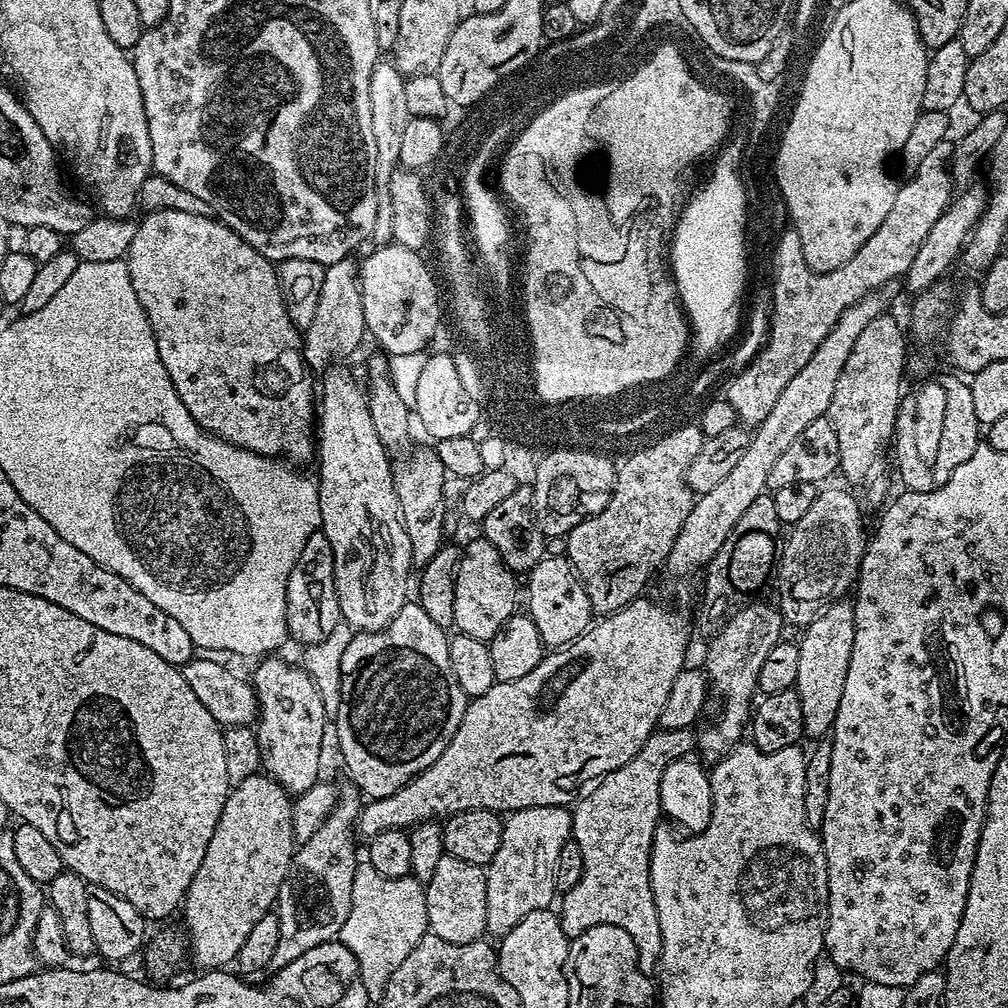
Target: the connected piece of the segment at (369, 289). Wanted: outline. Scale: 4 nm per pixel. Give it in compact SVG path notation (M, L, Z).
M391 242L373 250L358 268L367 333L373 335L391 357L425 351L428 343L424 341L424 310L428 308L426 300L430 300L426 296L434 296L434 291L440 288L439 281L428 270L422 256L408 247Z

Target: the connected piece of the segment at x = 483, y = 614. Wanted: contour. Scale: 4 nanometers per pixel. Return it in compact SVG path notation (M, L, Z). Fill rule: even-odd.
M477 538L463 545L460 565L455 574L454 586L454 628L456 632L470 634L485 642L492 640L498 630L517 611L516 580L517 573L511 572L502 560L502 554L494 550L488 540Z

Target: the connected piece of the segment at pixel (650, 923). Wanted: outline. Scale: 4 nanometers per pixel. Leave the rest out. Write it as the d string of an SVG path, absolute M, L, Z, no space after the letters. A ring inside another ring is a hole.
M660 728L653 732L650 738L646 738L642 750L638 750L638 754L634 754L634 758L630 758L626 766L618 766L618 770L600 777L595 787L585 791L571 809L571 839L576 840L582 850L584 869L582 878L578 878L578 886L563 893L559 901L561 904L560 908L558 904L558 915L562 930L571 938L582 930L590 930L590 926L599 924L622 926L630 934L630 938L634 938L640 969L646 973L651 973L659 965L662 950L662 930L658 930L658 910L654 906L654 894L650 890L650 854L654 834L662 820L659 783L666 766L675 760L685 759L695 747L696 734L692 728L676 730Z

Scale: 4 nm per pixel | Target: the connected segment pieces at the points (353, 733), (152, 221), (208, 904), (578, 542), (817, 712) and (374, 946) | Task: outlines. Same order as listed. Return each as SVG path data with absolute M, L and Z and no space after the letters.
M409 602L394 614L392 621L377 632L356 632L342 655L341 702L334 719L334 737L345 758L343 771L356 785L361 797L381 800L394 790L404 788L426 766L430 766L446 750L470 697L458 686L450 666L449 633L426 615L418 602Z
M158 210L149 212L136 225L134 242L130 242L126 263L130 270L130 282L134 286L134 294L138 294L138 302L142 302L142 310L148 316L150 326L154 330L154 338L158 342L158 358L162 358L162 366L166 366L166 374L174 382L174 390L178 390L178 398L182 398L182 406L190 410L190 418L199 428L236 445L256 452L259 456L275 456L287 458L289 461L311 461L314 456L314 392L312 396L312 376L301 348L302 336L290 322L288 311L284 305L284 294L280 291L280 279L276 277L276 264L267 260L250 242L243 240L233 228L212 216L186 214L186 210Z
M267 774L250 776L229 791L228 797L226 798L226 806L222 806L222 818L218 818L218 826L214 826L214 838L210 838L210 846L206 846L206 858L202 858L202 866L198 866L198 874L194 874L194 878L188 887L188 893L184 895L184 903L182 905L182 913L184 912L184 921L182 921L182 924L186 929L186 935L188 937L190 960L191 963L194 962L200 967L197 969L220 970L228 966L231 960L233 963L239 957L242 946L246 942L246 934L250 934L252 927L265 914L273 911L276 896L280 893L282 882L290 870L294 859L294 849L297 847L296 839L292 833L292 802L293 797L284 789L284 786Z
M694 428L676 432L673 438L664 440L652 458L653 473L637 471L636 478L625 477L620 489L613 488L603 501L601 512L585 515L568 532L566 555L586 586L593 613L606 617L622 610L631 600L641 599L640 591L648 579L665 567L678 530L682 530L682 522L686 522L694 503L694 493L688 486L688 467L703 445Z
M847 599L837 600L830 605L814 622L810 622L804 629L804 637L798 640L798 678L795 691L802 702L802 722L804 736L810 738L824 738L831 733L834 718L838 714L838 705L842 703L842 689L846 686L846 670L850 670L850 653L854 651L854 610Z
M357 863L350 918L346 918L338 939L354 954L369 1001L380 1001L385 986L390 982L390 974L406 962L406 954L410 954L410 950L414 950L429 931L424 889L425 885L411 874L386 878L378 874L372 864Z

